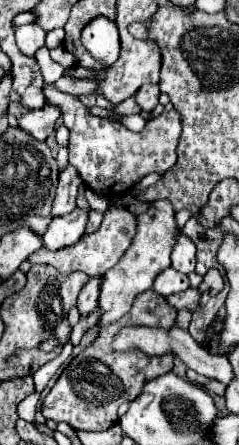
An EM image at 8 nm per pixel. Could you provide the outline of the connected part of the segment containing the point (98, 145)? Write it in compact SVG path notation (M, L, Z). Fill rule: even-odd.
M45 83L43 95L49 103L61 107L65 127L69 129L69 165L79 171L79 177L91 191L101 193L109 201L117 201L127 195L145 175L165 173L163 169L171 169L175 165L175 149L181 137L181 119L175 109L163 111L159 117L151 119L143 131L133 133L115 119L91 115L77 97L61 93L53 85Z

